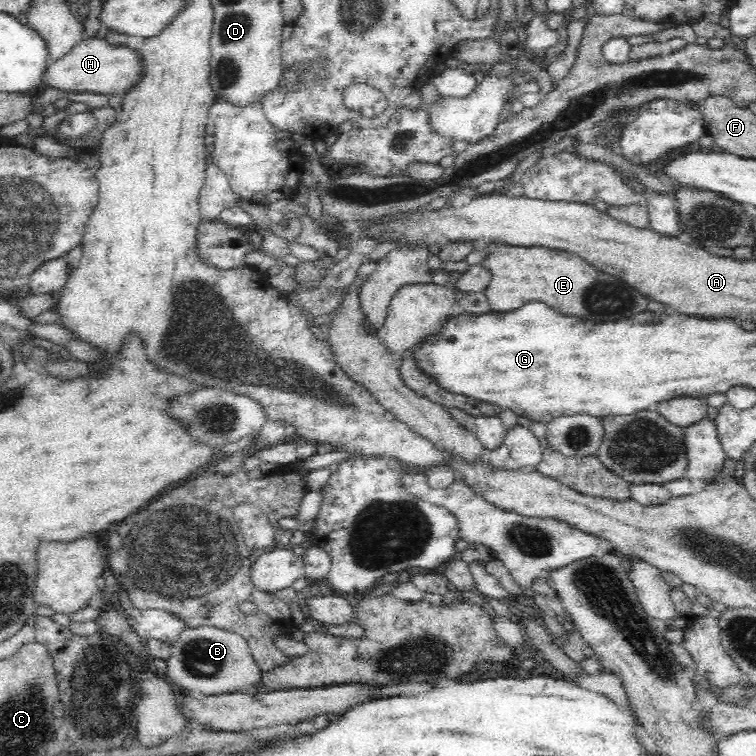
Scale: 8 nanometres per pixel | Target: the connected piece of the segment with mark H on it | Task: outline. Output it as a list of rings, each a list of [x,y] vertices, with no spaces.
[[[96,36],[78,41],[62,58],[44,68],[40,88],[58,88],[64,92],[94,93],[123,96],[138,81],[138,57],[128,46],[116,47]]]

